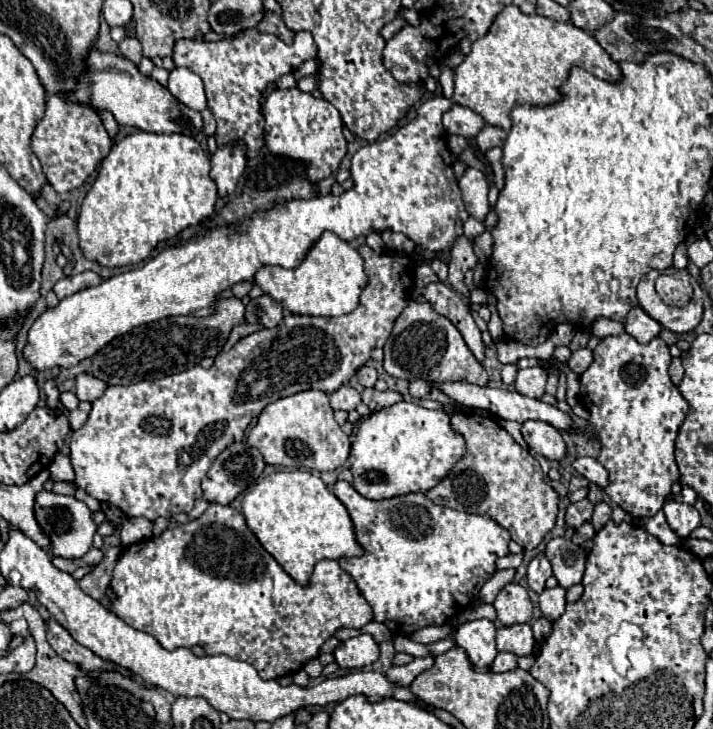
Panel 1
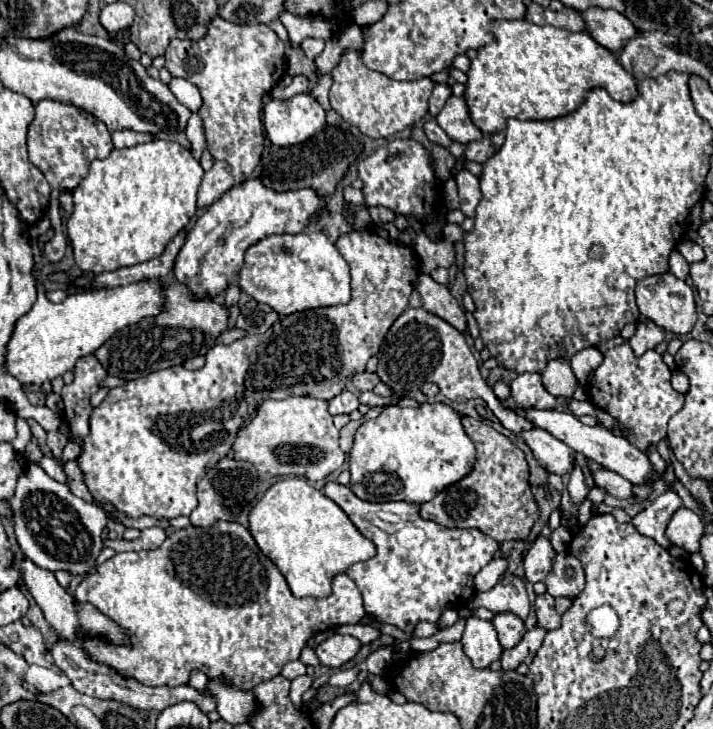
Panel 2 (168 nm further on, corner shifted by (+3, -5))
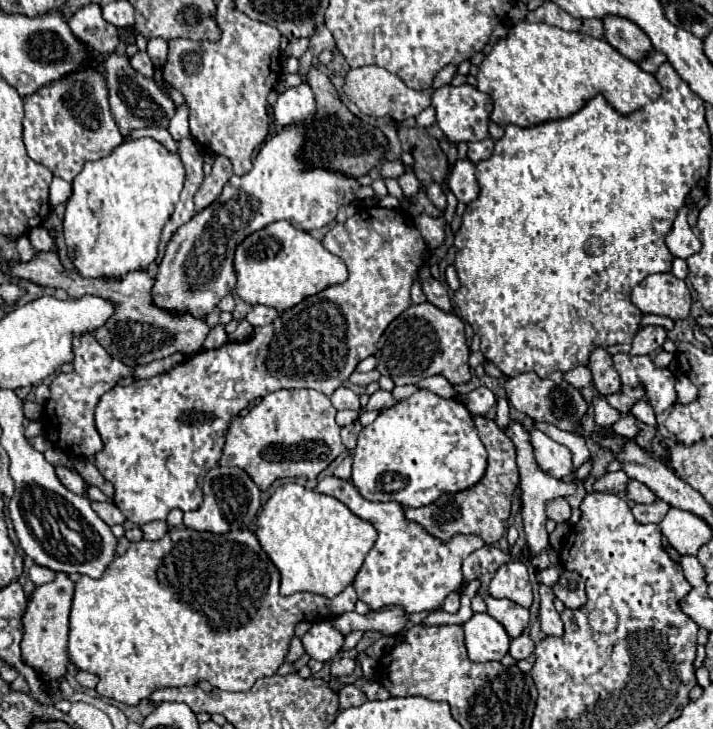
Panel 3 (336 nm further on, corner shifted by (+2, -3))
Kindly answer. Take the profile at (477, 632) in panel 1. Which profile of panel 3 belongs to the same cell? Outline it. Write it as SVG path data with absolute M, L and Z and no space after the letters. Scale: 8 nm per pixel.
M473 614L469 622L463 624L465 646L473 662L501 660L509 650L509 636L505 628L489 614Z

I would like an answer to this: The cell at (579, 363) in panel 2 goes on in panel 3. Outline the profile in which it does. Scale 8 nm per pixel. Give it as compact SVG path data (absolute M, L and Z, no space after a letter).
M595 348L589 356L587 368L593 374L593 386L599 390L599 394L615 394L621 388L621 382L617 382L617 372L613 370L613 364L609 362L609 354L603 348Z

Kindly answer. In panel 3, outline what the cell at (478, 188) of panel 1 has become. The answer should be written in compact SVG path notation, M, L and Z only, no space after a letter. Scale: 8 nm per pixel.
M457 160L449 176L449 188L459 202L469 204L479 196L479 184L475 178L475 164L469 160Z

